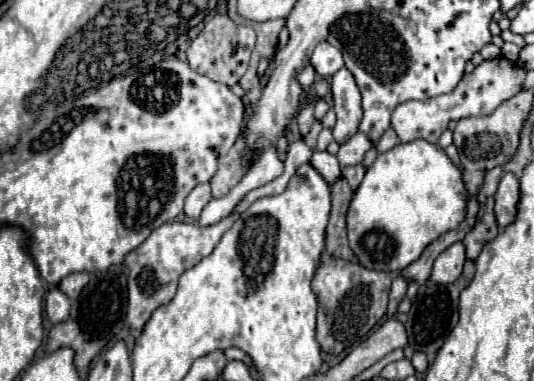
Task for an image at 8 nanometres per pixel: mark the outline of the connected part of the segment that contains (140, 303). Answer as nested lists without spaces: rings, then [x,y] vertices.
[[[296,141],[288,147],[288,157],[284,161],[284,173],[280,177],[276,177],[274,181],[250,191],[236,207],[234,211],[224,217],[222,221],[214,223],[214,225],[208,225],[208,227],[200,227],[198,223],[164,223],[160,225],[158,229],[154,229],[154,233],[150,233],[150,237],[132,253],[128,253],[124,265],[128,267],[128,295],[130,295],[130,307],[128,307],[128,317],[126,317],[126,323],[130,329],[134,331],[142,331],[144,325],[148,323],[148,319],[152,317],[152,313],[160,307],[160,305],[168,305],[174,295],[176,295],[176,287],[178,287],[178,277],[194,267],[198,261],[202,261],[202,257],[210,255],[216,247],[216,243],[220,241],[220,237],[224,235],[224,231],[228,231],[232,227],[232,223],[260,197],[268,197],[268,195],[278,195],[286,189],[290,177],[294,175],[294,171],[308,163],[312,159],[312,149],[302,143],[302,141]]]

